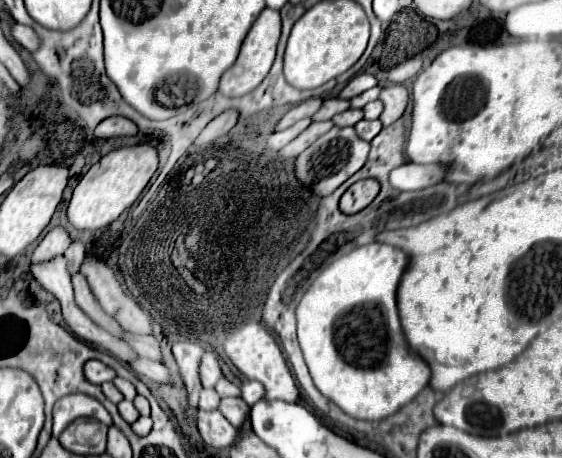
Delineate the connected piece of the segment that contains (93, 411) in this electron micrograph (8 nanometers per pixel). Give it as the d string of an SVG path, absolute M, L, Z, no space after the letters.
M74 393L58 399L54 405L54 435L60 437L64 427L68 427L68 423L76 421L78 417L94 417L112 427L112 419L100 401L82 393Z

